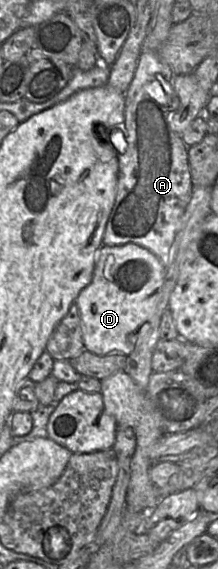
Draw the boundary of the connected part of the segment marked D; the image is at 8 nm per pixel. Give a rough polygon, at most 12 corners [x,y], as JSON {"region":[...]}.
{"region":[[102,245],[78,295],[85,349],[134,350],[166,268]]}

